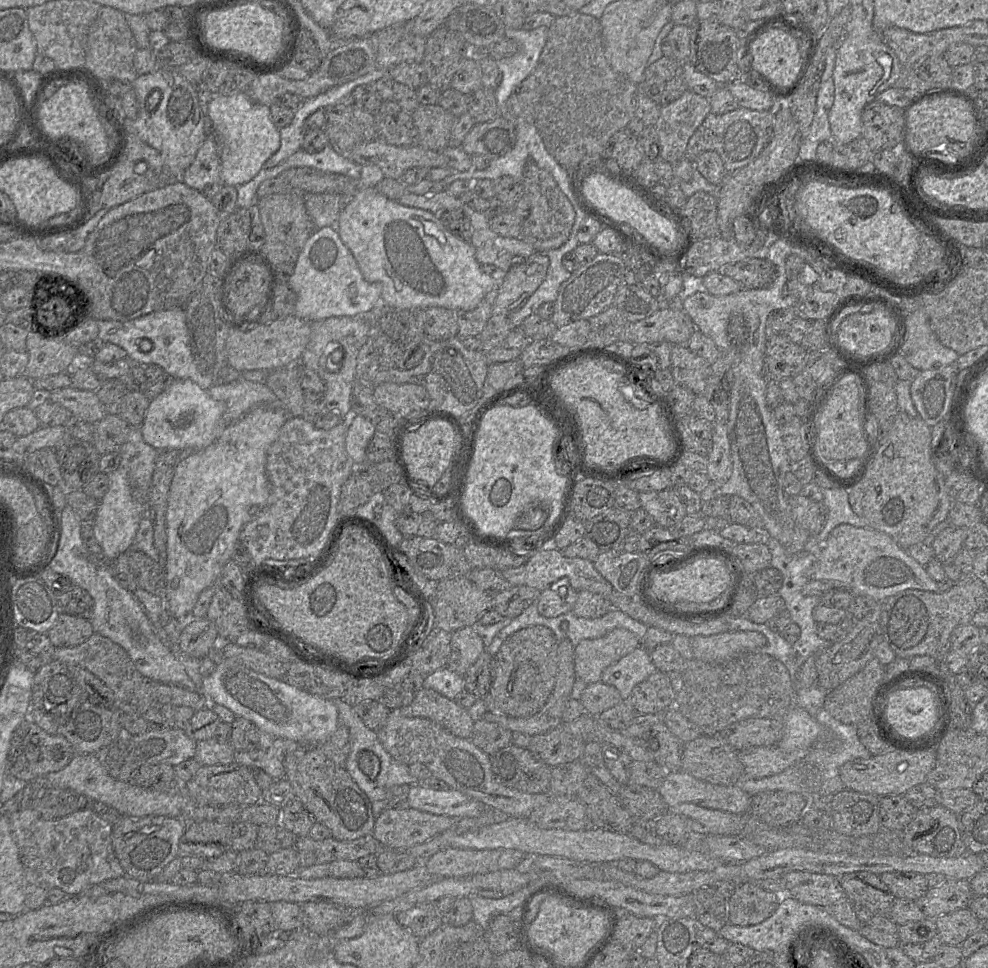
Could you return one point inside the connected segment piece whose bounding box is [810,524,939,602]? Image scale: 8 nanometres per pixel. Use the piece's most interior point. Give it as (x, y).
(868, 562)

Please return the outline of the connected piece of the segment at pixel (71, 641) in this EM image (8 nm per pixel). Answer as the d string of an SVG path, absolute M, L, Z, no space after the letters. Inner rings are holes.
M60 613L47 635L54 648L74 647L85 642L94 633L89 619Z

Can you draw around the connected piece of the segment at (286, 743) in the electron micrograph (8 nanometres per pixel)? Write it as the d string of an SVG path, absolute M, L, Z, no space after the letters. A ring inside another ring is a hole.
M277 737L268 749L253 751L236 751L234 762L248 768L260 768L269 774L274 780L285 778L284 758L290 752L301 745L296 741Z

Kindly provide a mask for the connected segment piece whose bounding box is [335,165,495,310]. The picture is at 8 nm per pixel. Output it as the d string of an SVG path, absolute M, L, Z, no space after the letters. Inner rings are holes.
M376 165L362 166L360 176L358 178L358 189L348 199L348 202L340 211L338 221L335 225L337 232L343 244L351 251L356 260L363 278L369 283L381 283L381 305L390 309L425 309L429 307L443 307L453 310L473 310L486 295L495 289L495 281L482 270L481 264L475 257L475 248L470 241L465 241L453 233L451 233L440 221L438 214L434 214L427 210L408 207L400 204L396 200L391 200L376 191L376 185L384 178L381 169Z

